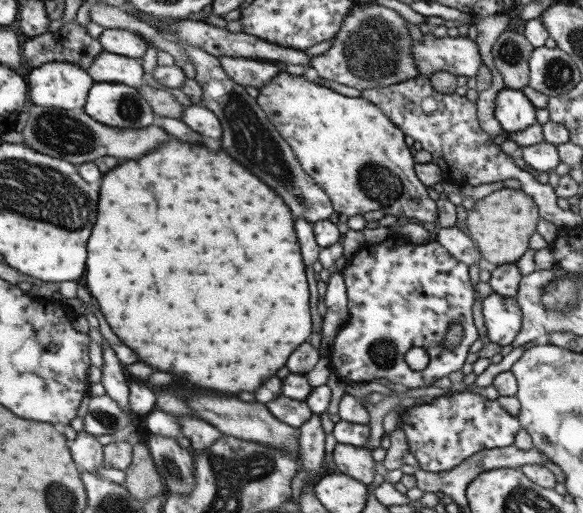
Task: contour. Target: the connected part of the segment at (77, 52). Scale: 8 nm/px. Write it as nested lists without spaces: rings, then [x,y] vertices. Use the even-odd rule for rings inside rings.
[[[76,21],[65,23],[56,32],[47,31],[41,35],[28,38],[23,45],[23,59],[25,59],[25,65],[28,65],[30,69],[50,61],[65,61],[88,71],[93,60],[103,52],[104,49],[99,40],[89,36],[87,28],[77,24]]]

